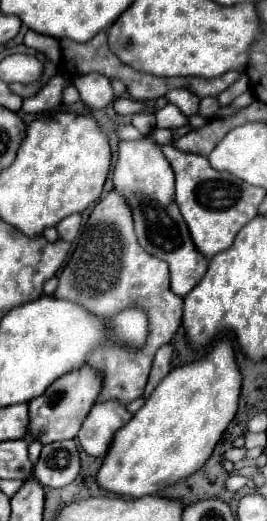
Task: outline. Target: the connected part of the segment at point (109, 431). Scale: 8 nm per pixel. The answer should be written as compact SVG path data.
M108 400L108 402L94 404L92 412L88 414L88 418L84 420L84 424L78 432L78 440L80 440L82 448L90 456L102 458L106 454L116 430L122 428L130 418L132 418L132 414L126 410L126 404L122 404L122 402Z

